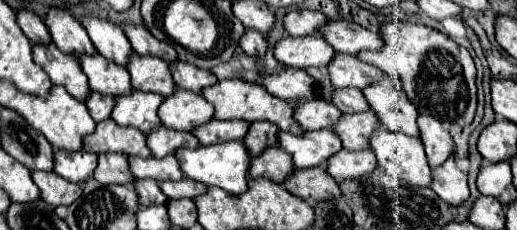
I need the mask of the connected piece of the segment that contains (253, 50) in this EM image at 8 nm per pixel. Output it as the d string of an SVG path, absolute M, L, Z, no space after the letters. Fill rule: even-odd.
M247 29L239 41L239 47L247 53L247 55L265 55L267 49L267 41L265 37L255 31L255 29Z

